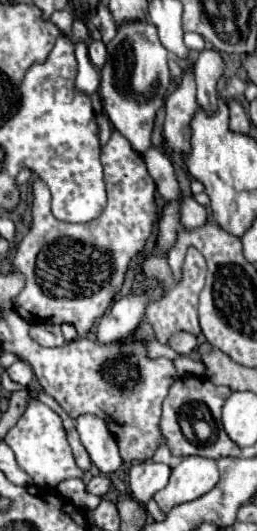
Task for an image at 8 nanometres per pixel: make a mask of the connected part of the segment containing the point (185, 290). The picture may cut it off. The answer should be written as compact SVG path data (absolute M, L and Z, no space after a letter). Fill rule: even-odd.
M189 247L185 253L185 263L183 263L183 279L181 283L175 283L171 277L171 269L167 265L167 259L163 255L159 257L149 257L147 259L147 273L151 277L163 279L163 283L167 285L167 295L163 299L159 299L159 303L151 303L151 307L147 307L147 321L155 331L155 337L161 343L167 343L167 339L175 333L175 331L189 331L193 335L199 335L199 317L197 317L197 301L199 301L199 291L203 289L205 283L205 275L207 275L207 265L203 255L195 249Z

